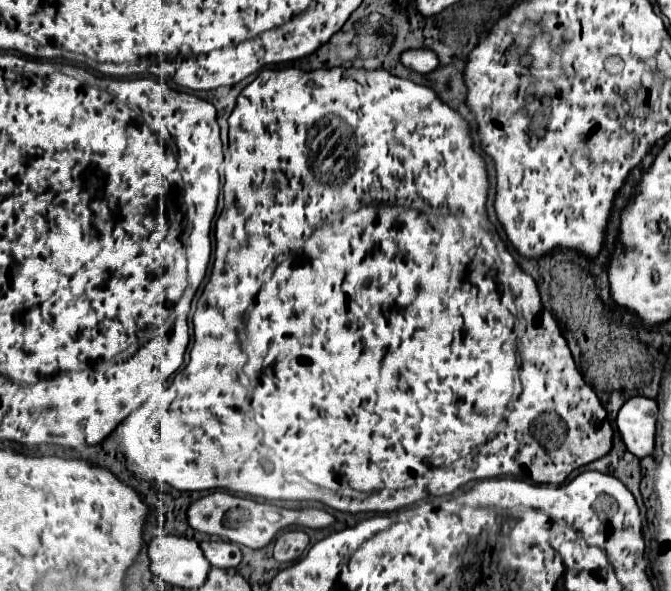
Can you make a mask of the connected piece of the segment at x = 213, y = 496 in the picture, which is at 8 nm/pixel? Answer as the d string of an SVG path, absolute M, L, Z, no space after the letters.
M211 492L211 494L189 504L187 522L197 532L205 532L209 536L219 536L219 538L225 538L225 540L231 540L235 544L249 546L249 548L263 548L285 526L299 524L299 526L307 526L307 528L325 528L335 522L335 516L331 512L319 510L319 508L293 510L293 508L281 508L281 506L273 506L273 504L255 502L255 500L243 498L243 496L233 496L229 492Z

